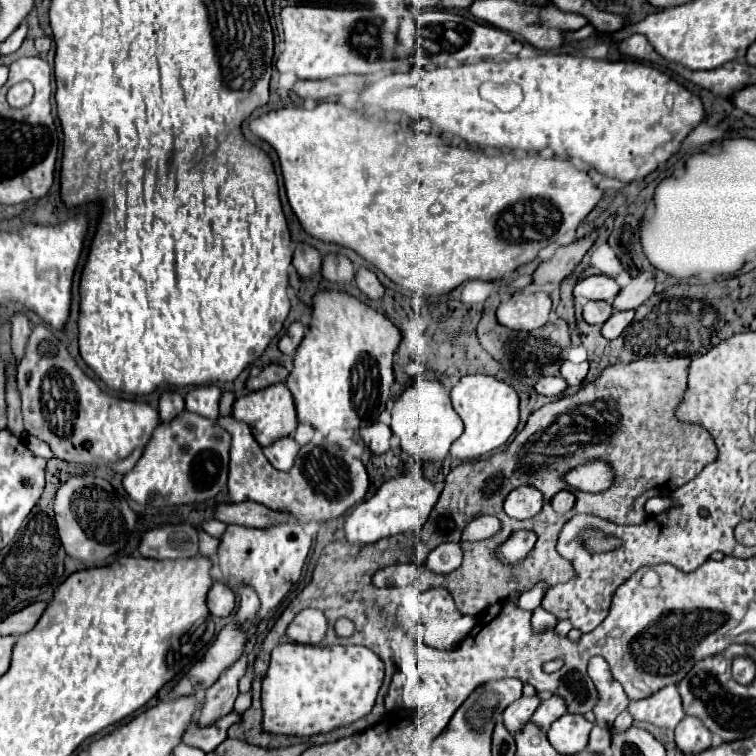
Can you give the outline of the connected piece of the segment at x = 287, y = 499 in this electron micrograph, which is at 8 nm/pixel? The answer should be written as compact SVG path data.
M218 417L222 429L232 437L230 445L230 471L228 471L228 497L232 503L246 499L258 501L270 509L290 511L300 523L316 519L332 519L346 513L352 505L360 503L368 491L368 473L360 459L344 453L338 445L324 439L322 445L308 443L300 449L300 459L288 473L276 471L268 465L260 445L252 437L248 425L230 417Z

